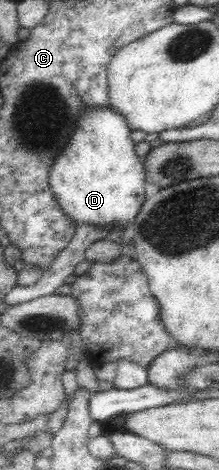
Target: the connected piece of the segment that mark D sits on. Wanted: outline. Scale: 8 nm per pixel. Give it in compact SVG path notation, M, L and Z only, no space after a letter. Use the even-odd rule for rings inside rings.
M108 106L87 108L69 136L67 148L49 170L50 188L63 214L76 226L127 228L147 198L146 172L135 152L127 121Z

